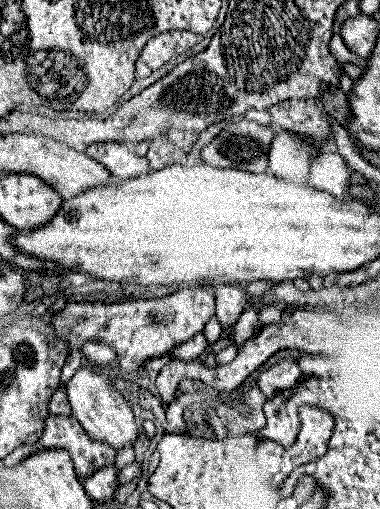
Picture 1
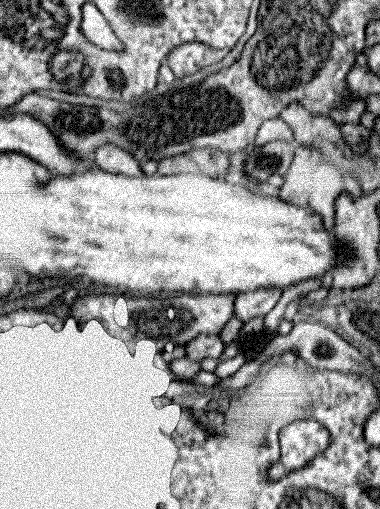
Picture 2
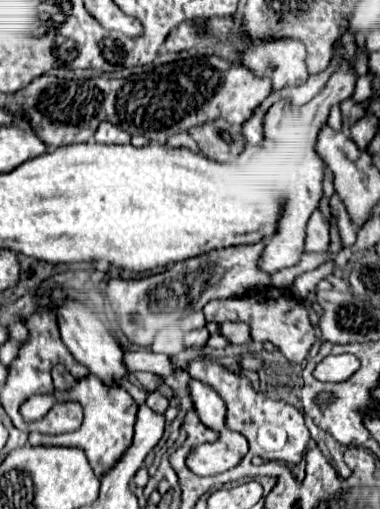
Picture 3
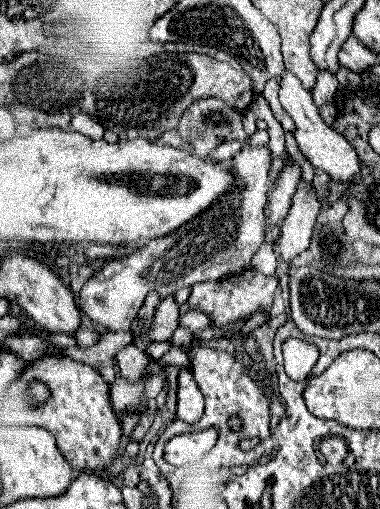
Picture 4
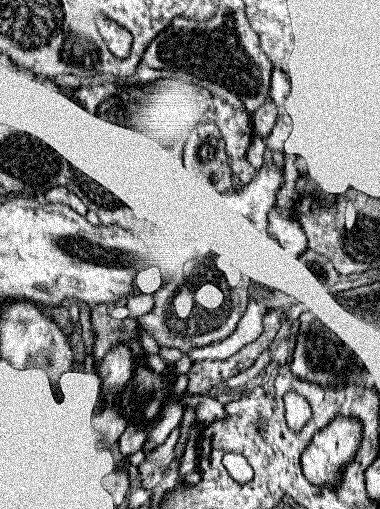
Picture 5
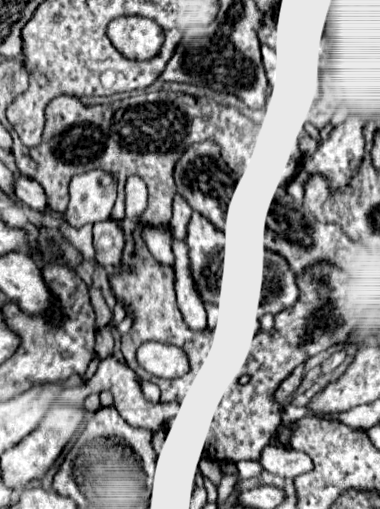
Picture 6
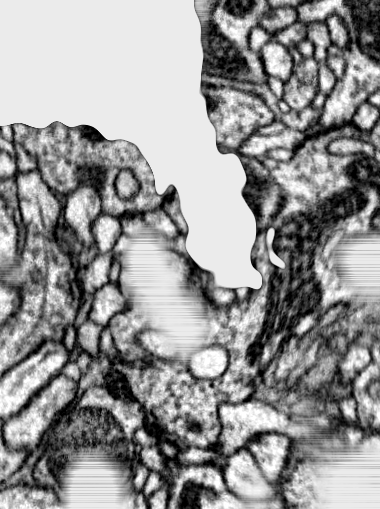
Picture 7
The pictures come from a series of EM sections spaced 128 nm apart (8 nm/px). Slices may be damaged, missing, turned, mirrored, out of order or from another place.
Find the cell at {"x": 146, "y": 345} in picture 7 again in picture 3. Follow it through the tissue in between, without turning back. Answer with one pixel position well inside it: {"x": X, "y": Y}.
{"x": 144, "y": 309}

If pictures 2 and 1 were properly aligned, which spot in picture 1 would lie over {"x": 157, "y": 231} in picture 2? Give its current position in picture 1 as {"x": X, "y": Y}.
{"x": 146, "y": 228}

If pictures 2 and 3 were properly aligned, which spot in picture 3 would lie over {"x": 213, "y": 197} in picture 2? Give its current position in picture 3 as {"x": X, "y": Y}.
{"x": 211, "y": 165}

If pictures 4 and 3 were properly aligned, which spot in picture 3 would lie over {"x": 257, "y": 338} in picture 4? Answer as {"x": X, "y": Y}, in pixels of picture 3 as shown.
{"x": 287, "y": 358}

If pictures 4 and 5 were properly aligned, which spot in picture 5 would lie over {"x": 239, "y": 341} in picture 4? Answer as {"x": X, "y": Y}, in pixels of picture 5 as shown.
{"x": 239, "y": 395}

